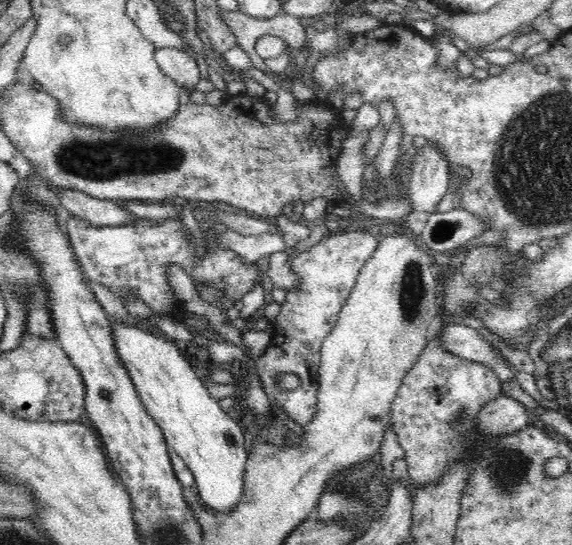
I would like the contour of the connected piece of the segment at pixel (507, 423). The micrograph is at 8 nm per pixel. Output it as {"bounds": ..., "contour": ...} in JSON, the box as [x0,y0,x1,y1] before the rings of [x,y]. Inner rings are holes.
{"bounds":[477,395,529,436],"contour":[[[501,395],[479,411],[477,432],[483,436],[507,435],[527,427],[529,408],[511,396]]]}

